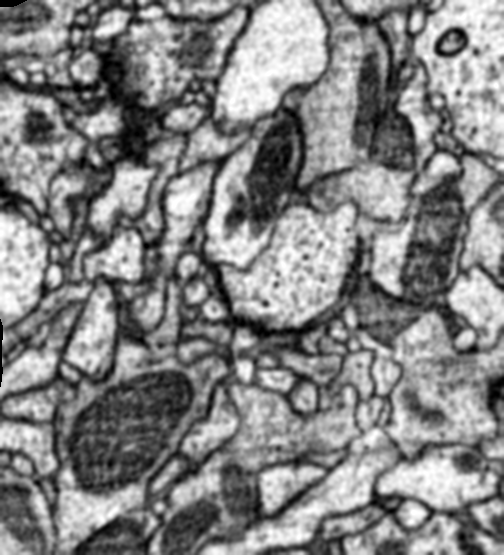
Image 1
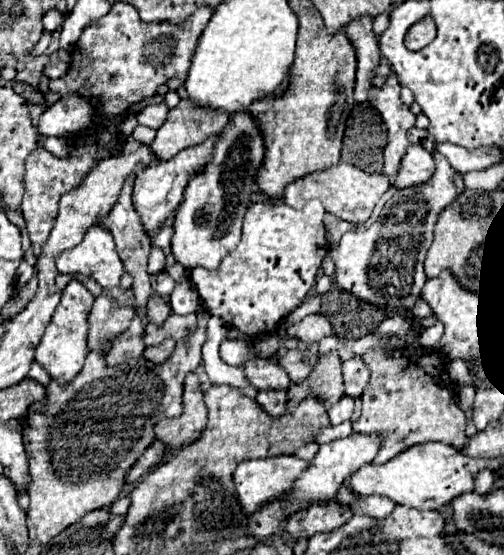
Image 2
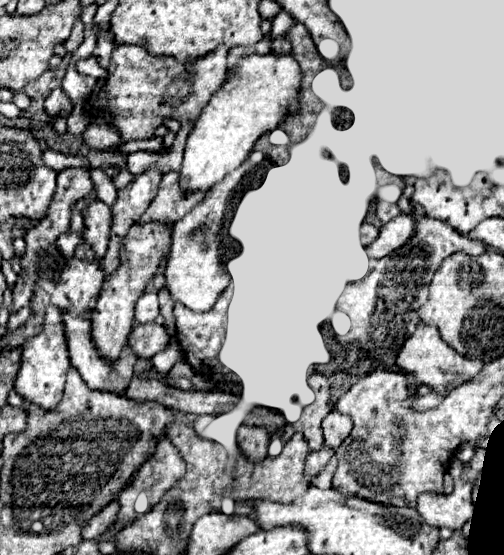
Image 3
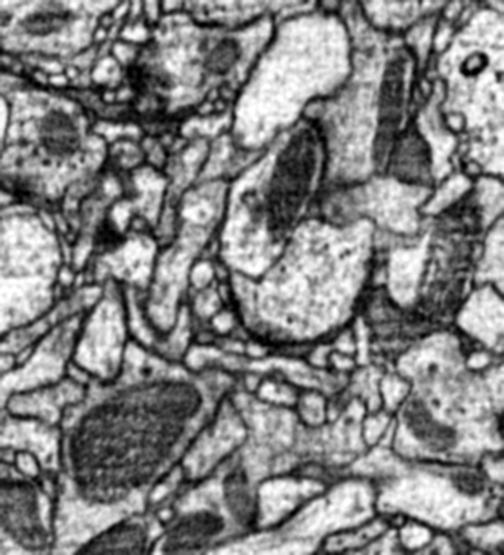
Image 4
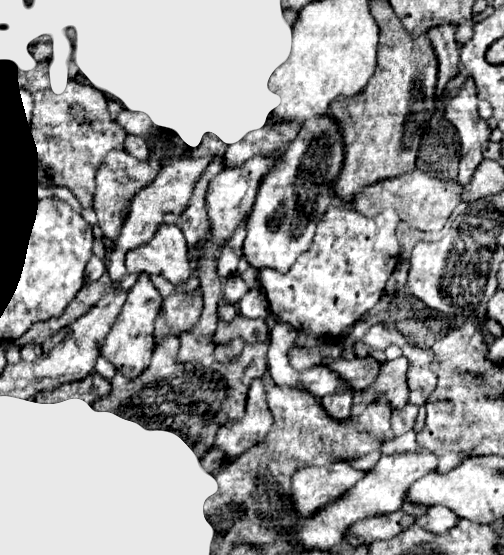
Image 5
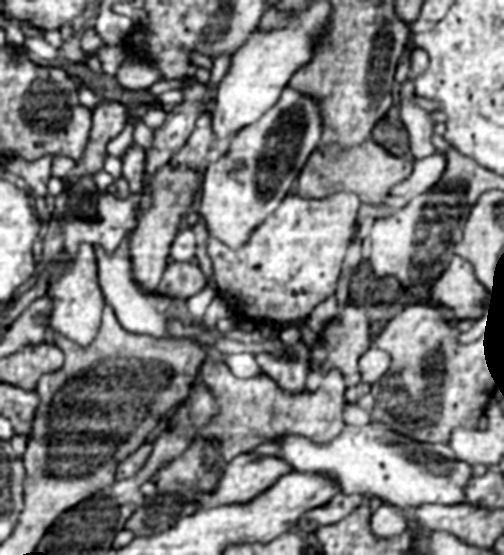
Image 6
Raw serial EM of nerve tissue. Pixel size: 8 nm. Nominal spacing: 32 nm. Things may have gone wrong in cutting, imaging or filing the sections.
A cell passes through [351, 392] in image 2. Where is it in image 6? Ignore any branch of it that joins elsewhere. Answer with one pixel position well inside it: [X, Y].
[374, 363]

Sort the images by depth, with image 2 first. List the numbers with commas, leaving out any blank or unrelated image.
2, 5, 1, 4, 3, 6

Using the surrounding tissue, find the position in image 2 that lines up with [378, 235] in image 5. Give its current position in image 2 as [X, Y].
[306, 225]

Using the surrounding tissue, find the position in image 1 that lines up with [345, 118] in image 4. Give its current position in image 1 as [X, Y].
[324, 102]

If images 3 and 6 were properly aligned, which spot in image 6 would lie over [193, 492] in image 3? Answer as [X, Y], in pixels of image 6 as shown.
[229, 431]

